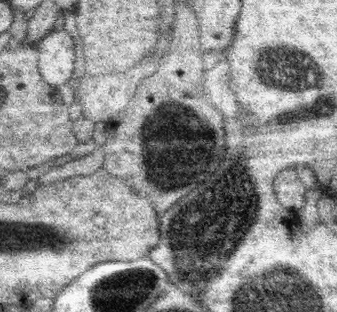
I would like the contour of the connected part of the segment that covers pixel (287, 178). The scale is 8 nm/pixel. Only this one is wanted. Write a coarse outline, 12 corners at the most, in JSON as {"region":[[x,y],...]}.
{"region":[[295,168],[275,179],[277,200],[295,217],[306,188]]}

